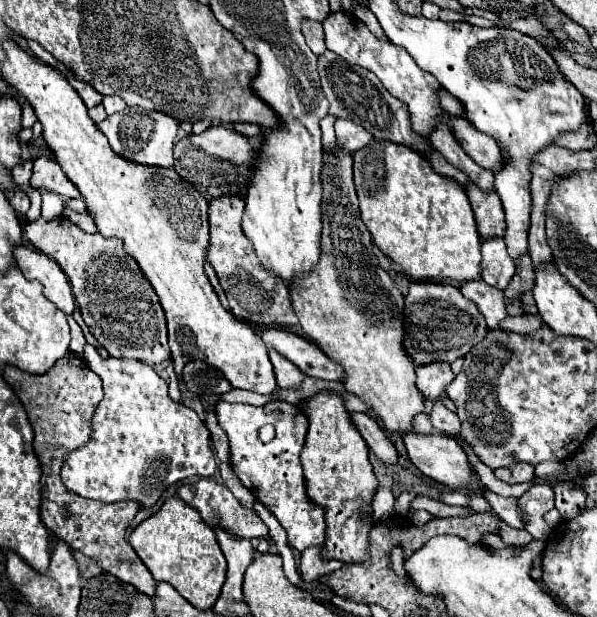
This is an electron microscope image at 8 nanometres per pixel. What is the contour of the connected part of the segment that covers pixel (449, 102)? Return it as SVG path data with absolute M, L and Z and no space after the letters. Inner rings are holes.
M440 91L438 97L440 97L440 105L442 105L442 109L444 109L446 113L450 113L450 115L454 115L454 117L464 117L464 115L466 115L466 111L462 109L462 103L460 103L456 97L450 97L450 93Z

